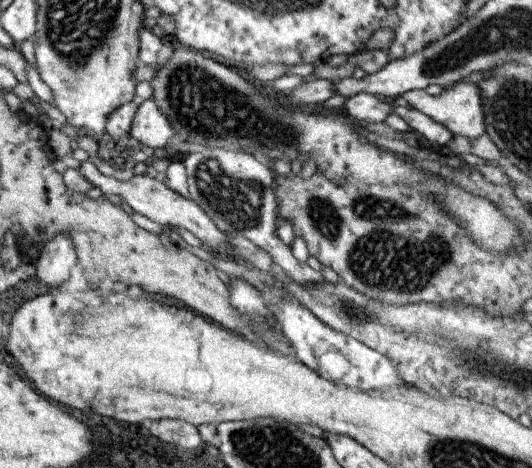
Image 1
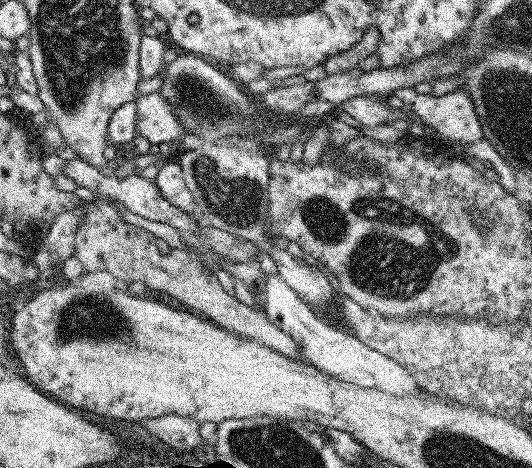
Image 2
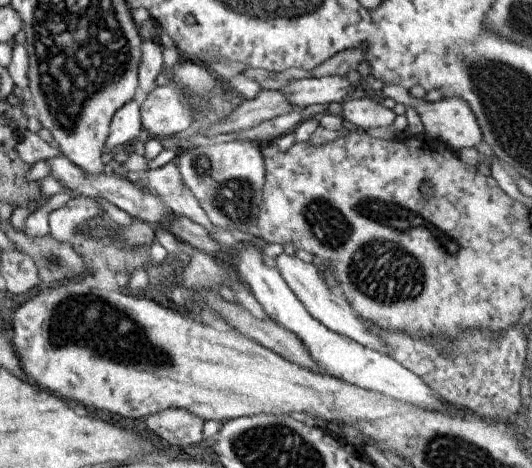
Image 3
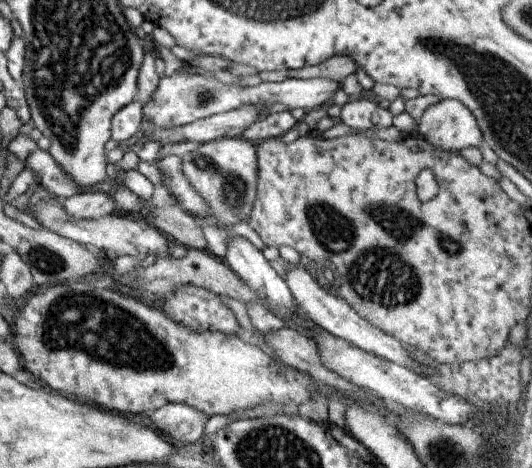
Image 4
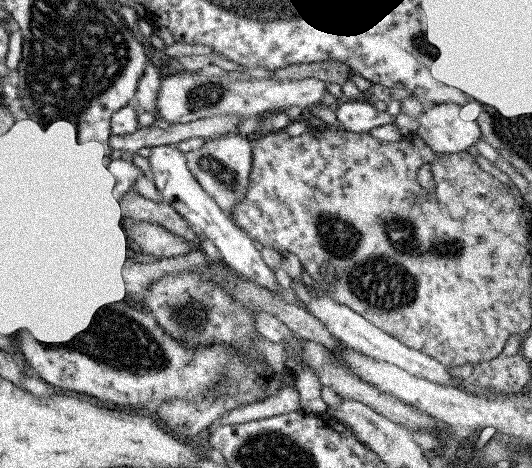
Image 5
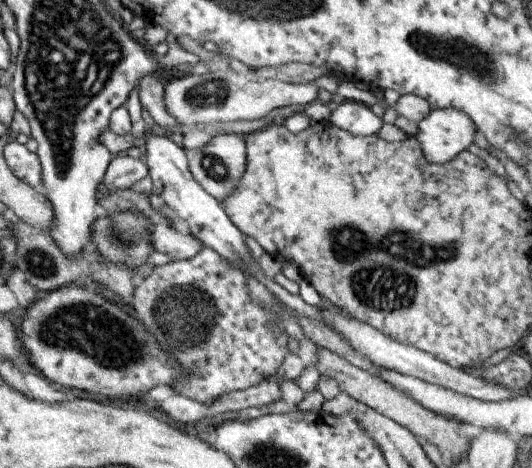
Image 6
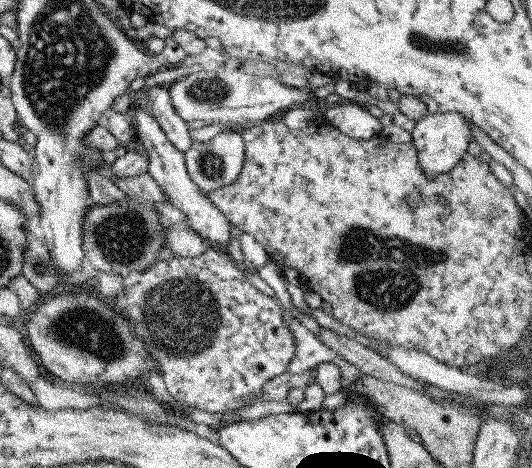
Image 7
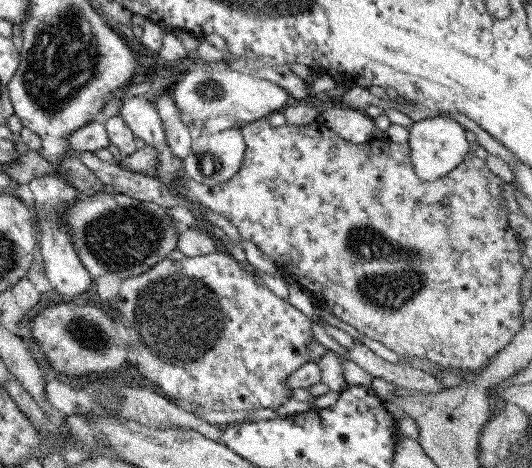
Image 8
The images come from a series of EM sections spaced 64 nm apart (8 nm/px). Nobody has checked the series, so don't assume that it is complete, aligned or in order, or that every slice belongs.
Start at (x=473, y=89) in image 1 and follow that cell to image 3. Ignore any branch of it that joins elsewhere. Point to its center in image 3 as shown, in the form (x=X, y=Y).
(x=450, y=122)

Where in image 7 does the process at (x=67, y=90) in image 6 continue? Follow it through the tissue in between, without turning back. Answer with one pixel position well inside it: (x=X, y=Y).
(x=73, y=63)

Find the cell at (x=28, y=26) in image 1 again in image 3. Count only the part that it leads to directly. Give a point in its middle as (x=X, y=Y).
(x=2, y=25)

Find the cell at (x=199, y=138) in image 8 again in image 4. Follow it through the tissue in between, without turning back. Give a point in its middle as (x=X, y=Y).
(x=225, y=172)

